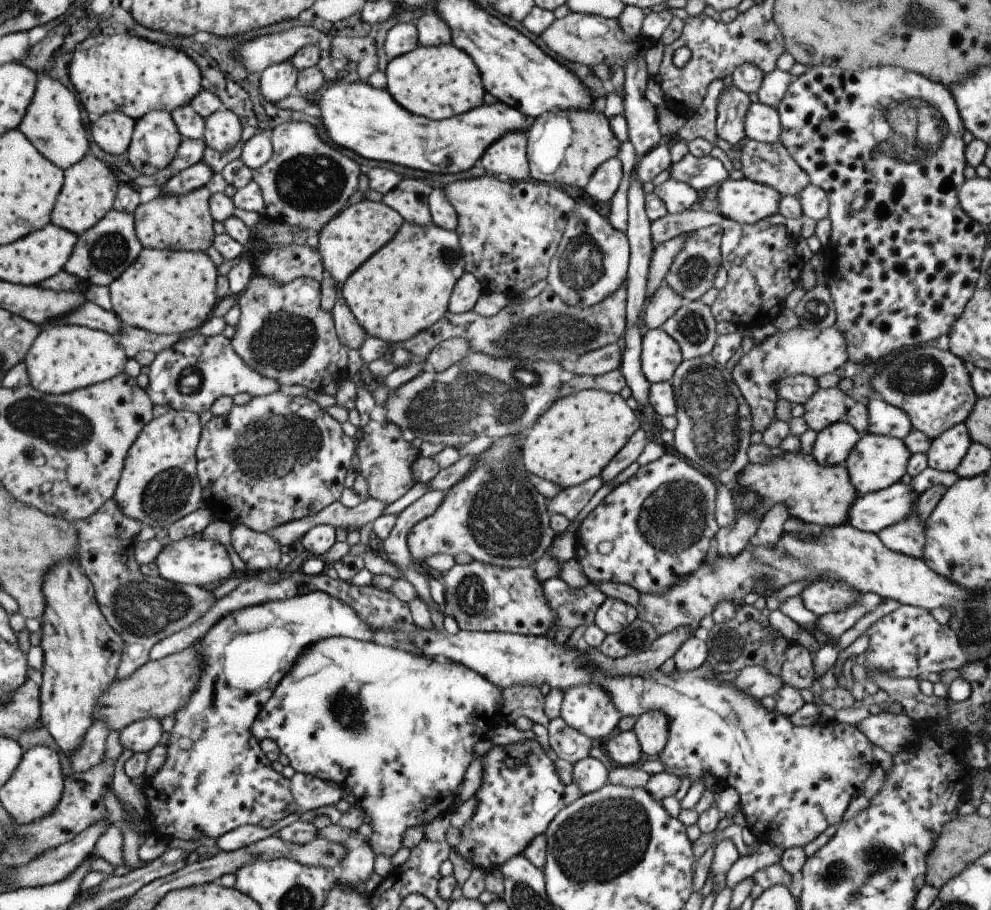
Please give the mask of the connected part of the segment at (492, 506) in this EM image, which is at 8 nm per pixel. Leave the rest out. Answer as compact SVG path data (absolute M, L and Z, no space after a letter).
M507 435L493 440L489 449L479 454L474 469L446 490L439 508L430 517L420 520L409 529L406 545L414 561L423 561L439 553L453 557L463 552L471 556L472 560L494 567L517 568L533 566L544 554L555 536L548 523L551 514L546 509L546 498L533 488L532 482L529 482L523 464L517 467L508 462L511 457L516 457L516 452L519 451L514 447L514 436Z

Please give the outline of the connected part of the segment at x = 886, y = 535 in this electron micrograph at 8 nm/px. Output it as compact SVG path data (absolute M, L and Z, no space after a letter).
M916 500L902 521L881 529L876 537L889 550L920 559L924 548L924 526L916 516Z

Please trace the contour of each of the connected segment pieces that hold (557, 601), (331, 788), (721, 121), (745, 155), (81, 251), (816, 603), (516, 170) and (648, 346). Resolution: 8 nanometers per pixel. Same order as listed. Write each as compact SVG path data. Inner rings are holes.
M558 576L545 579L542 591L549 608L554 610L554 624L545 636L558 645L565 644L577 626L593 624L595 611L606 597L593 583L571 588Z
M294 773L289 779L289 792L300 812L315 810L340 800L340 788L310 774Z
M733 86L719 93L716 108L716 133L729 146L735 146L744 133L744 118L751 104L747 94Z
M753 139L747 140L740 148L740 160L736 166L745 177L753 182L773 187L781 196L798 196L803 187L809 185L809 177L804 170L789 156L787 149L779 142L760 143Z
M111 209L94 227L77 235L77 242L62 270L77 277L81 282L86 278L89 284L107 286L138 257L141 249L141 243L134 231L132 213Z
M822 581L811 583L799 594L803 606L815 616L825 613L841 613L852 606L863 593L841 581Z
M511 131L490 144L478 158L485 174L496 175L509 181L525 181L528 176L528 162L526 157L527 137L521 131Z
M649 329L642 337L640 369L647 382L669 382L682 360L679 345L663 329Z

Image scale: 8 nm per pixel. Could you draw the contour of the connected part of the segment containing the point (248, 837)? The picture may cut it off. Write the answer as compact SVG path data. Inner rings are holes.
M292 812L278 820L273 826L263 828L257 825L243 825L234 828L232 831L227 831L219 838L215 839L215 844L220 851L232 851L247 846L248 844L256 843L258 840L264 839L269 835L277 834L277 832L294 821L298 820L300 812Z

